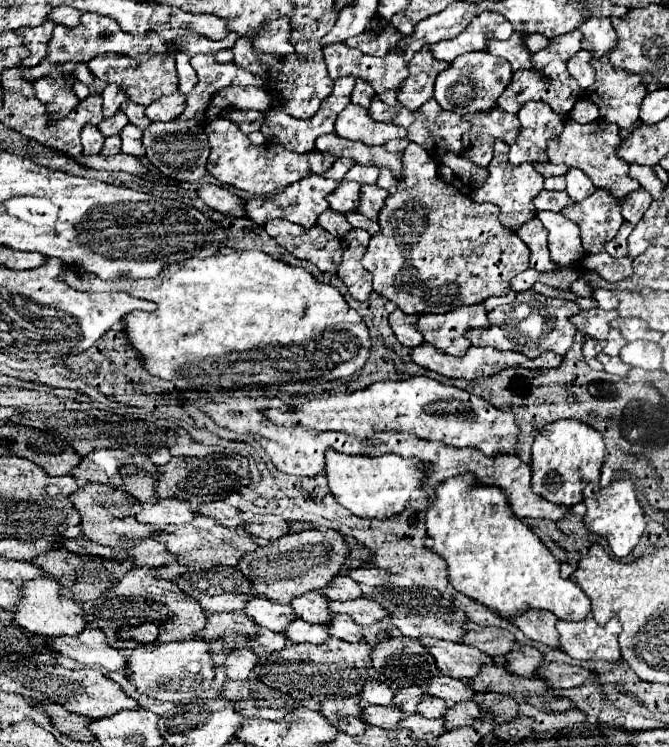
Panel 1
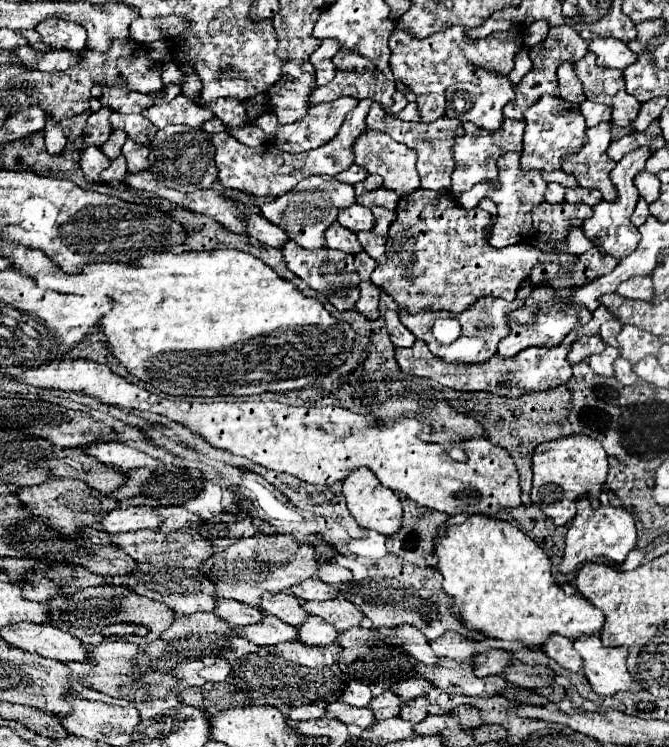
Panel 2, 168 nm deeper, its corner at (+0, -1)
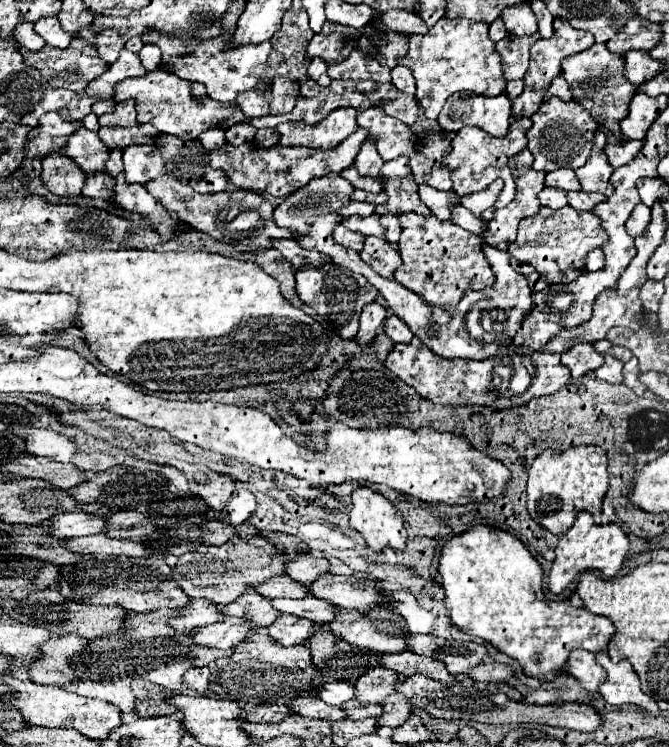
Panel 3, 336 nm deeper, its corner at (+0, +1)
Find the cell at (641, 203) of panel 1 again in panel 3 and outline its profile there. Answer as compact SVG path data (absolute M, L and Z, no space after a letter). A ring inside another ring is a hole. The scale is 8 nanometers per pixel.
M637 204L631 218L627 220L627 234L633 238L643 236L649 222L651 222L651 210L645 204Z

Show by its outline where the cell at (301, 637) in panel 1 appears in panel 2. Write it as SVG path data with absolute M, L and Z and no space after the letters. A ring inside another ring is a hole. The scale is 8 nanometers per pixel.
M267 616L263 622L259 624L251 624L251 626L235 626L237 636L243 636L259 646L275 646L279 642L289 642L297 638L297 628L291 624L281 624L281 620L277 620L275 616Z

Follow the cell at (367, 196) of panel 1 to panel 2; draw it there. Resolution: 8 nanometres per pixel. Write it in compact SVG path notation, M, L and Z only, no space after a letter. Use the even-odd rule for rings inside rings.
M371 208L371 210L373 210L373 216L375 216L373 232L379 234L379 236L387 236L389 224L395 220L395 212L387 210L387 208Z

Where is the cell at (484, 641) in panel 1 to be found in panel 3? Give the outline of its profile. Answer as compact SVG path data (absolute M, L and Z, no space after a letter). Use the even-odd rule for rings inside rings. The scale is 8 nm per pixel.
M417 634L417 636L409 636L407 638L407 650L409 652L415 652L415 654L423 654L423 656L433 656L437 652L437 644L435 644L435 638L433 636L423 636L423 634Z

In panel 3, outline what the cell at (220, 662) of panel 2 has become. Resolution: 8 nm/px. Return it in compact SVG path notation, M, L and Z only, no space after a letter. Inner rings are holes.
M189 668L183 674L183 684L187 688L193 688L197 694L203 694L203 690L207 690L209 686L209 668Z

